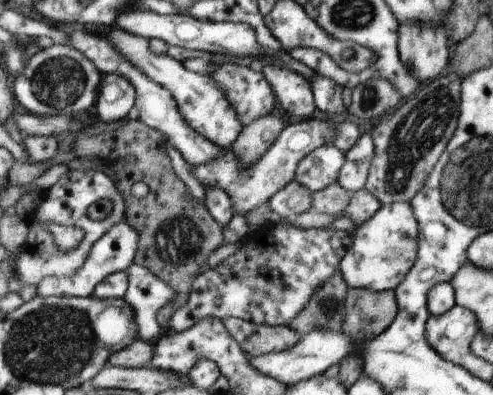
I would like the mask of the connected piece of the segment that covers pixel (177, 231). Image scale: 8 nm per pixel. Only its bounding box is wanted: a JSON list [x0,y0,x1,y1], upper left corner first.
[76,119,225,334]

